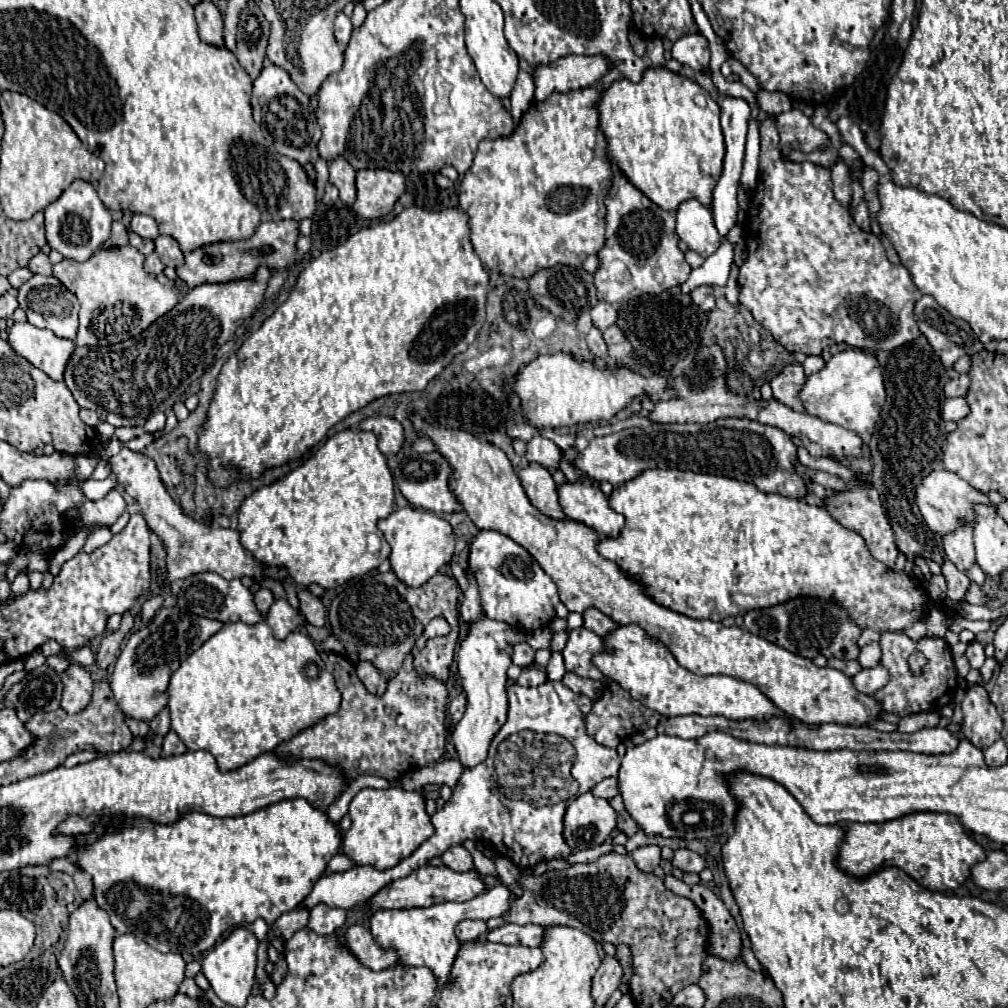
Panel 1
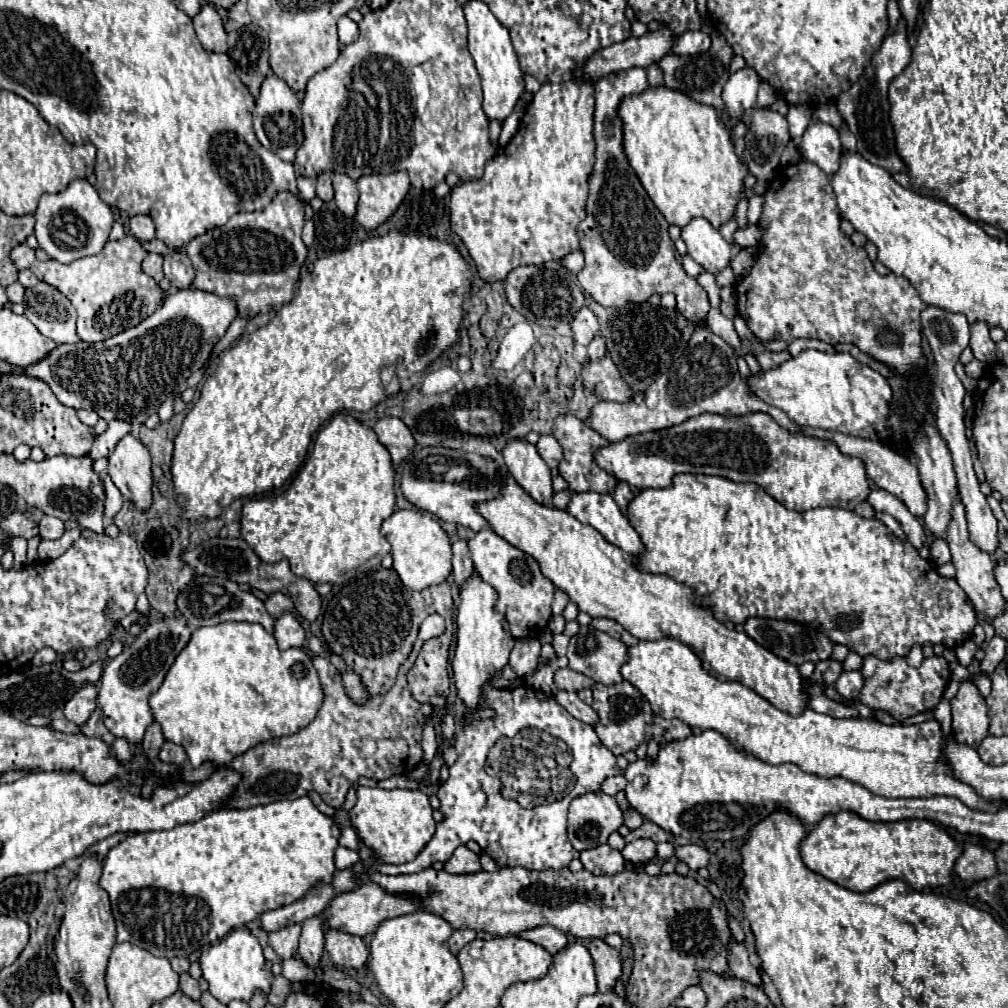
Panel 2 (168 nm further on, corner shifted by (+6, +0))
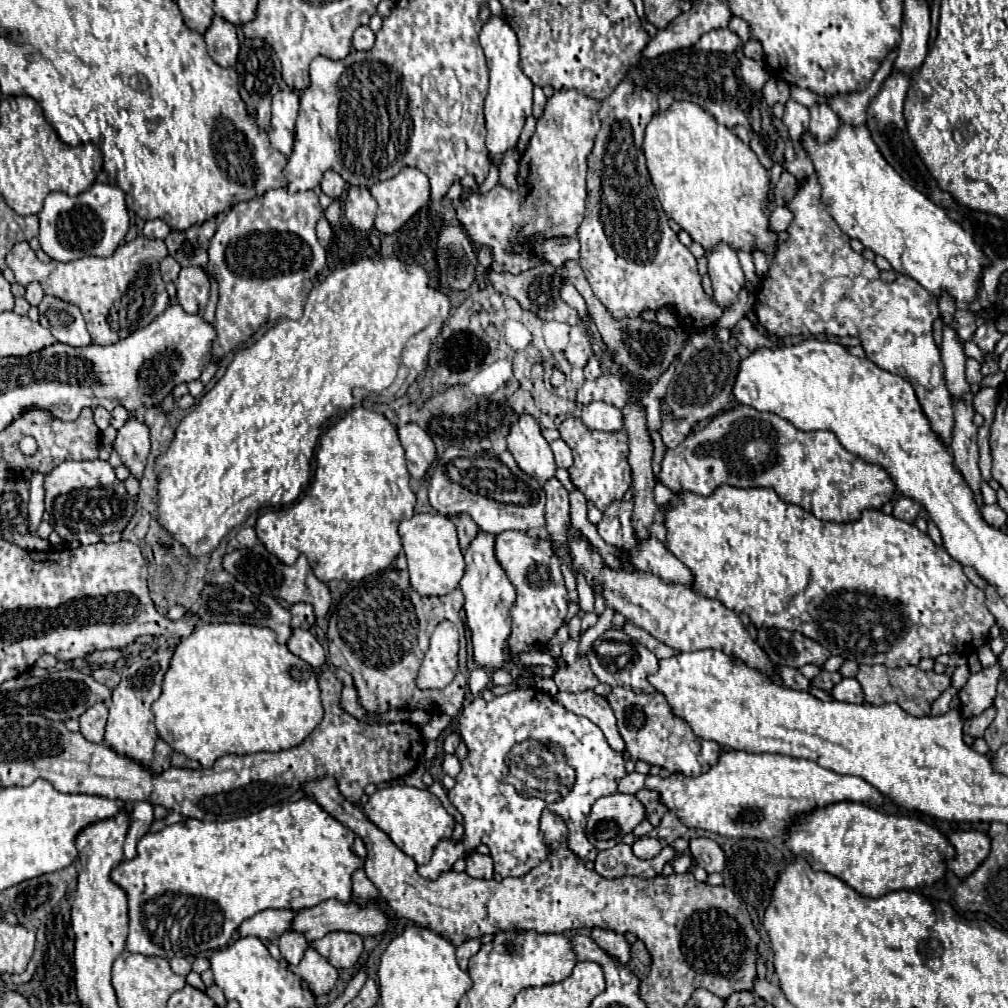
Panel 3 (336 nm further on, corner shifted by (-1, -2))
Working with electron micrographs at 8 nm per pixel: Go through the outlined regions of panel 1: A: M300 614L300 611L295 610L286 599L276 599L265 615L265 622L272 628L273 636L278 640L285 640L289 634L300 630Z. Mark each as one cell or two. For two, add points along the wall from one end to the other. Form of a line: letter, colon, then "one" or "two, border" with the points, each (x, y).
A: one

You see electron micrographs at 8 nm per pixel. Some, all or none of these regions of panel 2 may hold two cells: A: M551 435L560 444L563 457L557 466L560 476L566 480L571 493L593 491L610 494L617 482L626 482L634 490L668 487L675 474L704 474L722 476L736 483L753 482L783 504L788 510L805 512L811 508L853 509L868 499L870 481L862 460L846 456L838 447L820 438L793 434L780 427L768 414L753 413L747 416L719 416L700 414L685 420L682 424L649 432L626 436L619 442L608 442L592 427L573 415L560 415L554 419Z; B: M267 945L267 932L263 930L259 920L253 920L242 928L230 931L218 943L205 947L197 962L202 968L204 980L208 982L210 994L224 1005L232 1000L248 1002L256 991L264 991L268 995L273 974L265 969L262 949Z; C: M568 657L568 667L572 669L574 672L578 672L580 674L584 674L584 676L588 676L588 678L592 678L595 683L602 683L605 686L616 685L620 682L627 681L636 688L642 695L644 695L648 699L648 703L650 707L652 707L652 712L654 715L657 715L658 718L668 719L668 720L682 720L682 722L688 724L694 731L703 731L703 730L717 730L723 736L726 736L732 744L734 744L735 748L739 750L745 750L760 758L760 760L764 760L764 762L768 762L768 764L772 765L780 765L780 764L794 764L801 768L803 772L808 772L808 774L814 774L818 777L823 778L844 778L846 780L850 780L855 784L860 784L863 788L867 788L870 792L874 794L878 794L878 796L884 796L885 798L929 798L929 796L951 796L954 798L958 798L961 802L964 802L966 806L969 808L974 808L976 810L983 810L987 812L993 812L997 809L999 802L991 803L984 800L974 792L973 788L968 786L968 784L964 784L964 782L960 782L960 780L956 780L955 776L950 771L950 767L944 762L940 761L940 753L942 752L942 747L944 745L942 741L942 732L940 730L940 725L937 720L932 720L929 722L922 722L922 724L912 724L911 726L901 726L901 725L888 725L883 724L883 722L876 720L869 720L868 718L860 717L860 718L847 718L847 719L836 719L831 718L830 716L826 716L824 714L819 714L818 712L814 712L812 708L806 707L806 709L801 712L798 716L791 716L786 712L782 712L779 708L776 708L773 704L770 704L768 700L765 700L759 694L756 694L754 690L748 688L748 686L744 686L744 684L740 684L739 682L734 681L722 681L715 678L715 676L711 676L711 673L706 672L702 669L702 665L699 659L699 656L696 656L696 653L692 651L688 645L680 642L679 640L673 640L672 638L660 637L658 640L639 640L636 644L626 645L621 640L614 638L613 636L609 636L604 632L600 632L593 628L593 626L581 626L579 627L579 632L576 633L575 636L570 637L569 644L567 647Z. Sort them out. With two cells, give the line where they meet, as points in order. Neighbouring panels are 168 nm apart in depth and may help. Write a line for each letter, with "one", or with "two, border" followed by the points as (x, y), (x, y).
A: two, border (609, 443), (599, 446), (593, 452), (592, 457), (597, 465), (607, 471), (617, 481)
B: two, border (242, 927), (247, 929), (262, 947)
C: two, border (627, 645), (627, 659), (619, 668), (623, 680)

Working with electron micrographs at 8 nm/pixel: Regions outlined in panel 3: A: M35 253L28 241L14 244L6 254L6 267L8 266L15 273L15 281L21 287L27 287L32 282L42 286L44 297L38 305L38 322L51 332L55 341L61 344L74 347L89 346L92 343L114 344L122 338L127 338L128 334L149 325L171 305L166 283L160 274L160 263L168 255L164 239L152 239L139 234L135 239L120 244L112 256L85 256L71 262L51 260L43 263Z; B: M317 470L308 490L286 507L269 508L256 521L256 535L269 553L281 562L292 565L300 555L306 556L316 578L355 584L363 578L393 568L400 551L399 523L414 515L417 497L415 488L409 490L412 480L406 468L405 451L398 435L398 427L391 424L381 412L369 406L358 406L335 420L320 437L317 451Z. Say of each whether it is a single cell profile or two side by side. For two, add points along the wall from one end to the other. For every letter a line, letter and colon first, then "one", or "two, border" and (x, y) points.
A: two, border (44, 295), (52, 295), (76, 305), (82, 313), (86, 329), (93, 342)
B: one

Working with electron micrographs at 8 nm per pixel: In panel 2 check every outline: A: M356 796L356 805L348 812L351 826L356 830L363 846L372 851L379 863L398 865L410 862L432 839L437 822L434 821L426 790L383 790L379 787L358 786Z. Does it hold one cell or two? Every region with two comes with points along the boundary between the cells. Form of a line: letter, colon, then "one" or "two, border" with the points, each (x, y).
A: one

